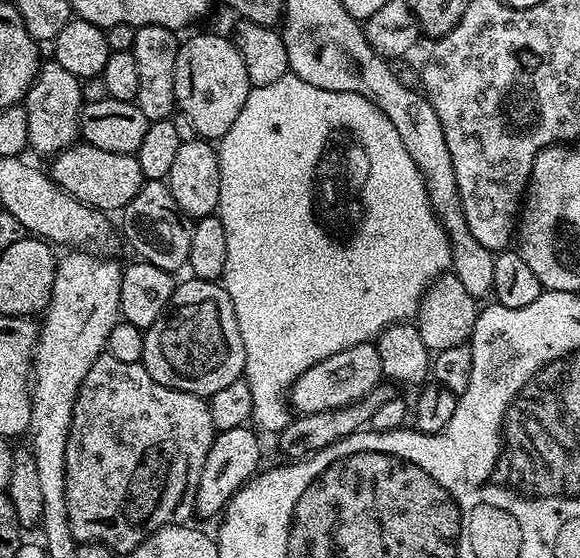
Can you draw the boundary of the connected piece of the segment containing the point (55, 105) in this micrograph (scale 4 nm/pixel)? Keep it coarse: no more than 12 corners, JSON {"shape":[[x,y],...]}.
{"shape":[[44,62],[27,91],[29,147],[74,147],[81,81]]}

